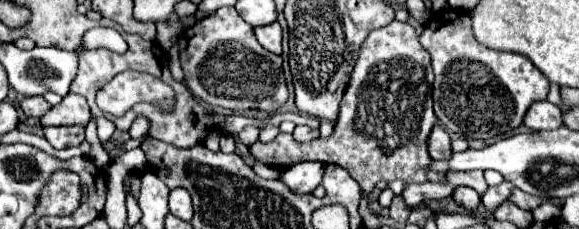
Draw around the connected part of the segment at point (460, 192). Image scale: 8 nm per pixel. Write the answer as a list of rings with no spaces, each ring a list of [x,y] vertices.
[[[456,187],[454,193],[452,193],[452,199],[458,205],[462,205],[462,207],[466,207],[470,211],[474,211],[478,207],[478,203],[480,203],[480,195],[470,187]]]

